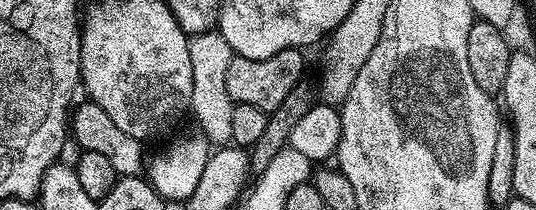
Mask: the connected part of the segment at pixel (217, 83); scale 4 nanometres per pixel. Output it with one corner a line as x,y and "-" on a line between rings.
216,31
196,33
190,37
188,56
192,59
193,116
198,116
197,128
210,140
211,146
221,147
232,142
232,111
235,102
228,95
228,63
236,54
228,47
228,39

